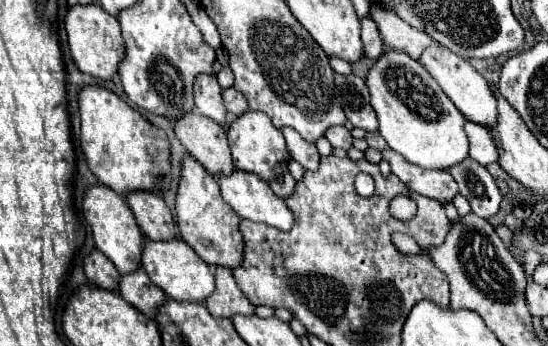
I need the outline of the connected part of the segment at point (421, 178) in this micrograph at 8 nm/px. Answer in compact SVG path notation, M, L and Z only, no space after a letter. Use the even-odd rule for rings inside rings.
M385 147L383 151L383 159L389 161L393 173L413 191L423 193L425 197L437 199L441 203L451 201L457 195L457 183L453 181L453 177L447 171L439 171L439 169L421 169L413 163L407 163L399 153L395 153L393 149Z

